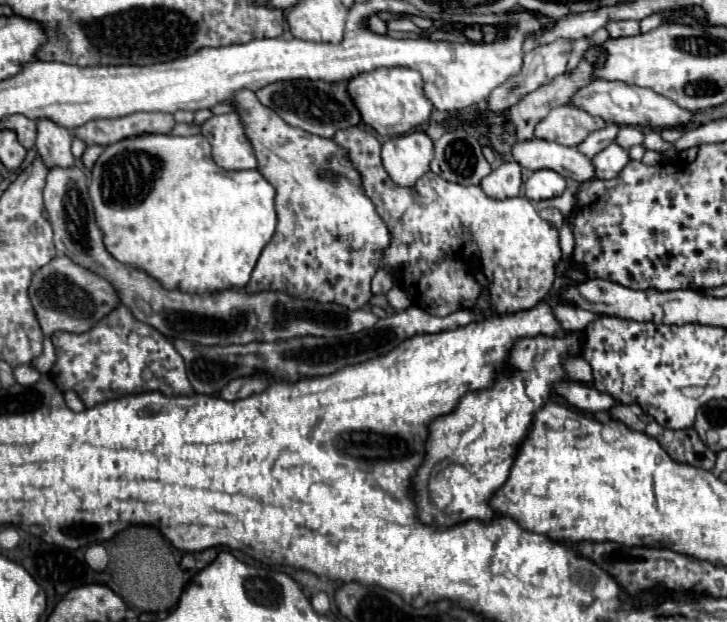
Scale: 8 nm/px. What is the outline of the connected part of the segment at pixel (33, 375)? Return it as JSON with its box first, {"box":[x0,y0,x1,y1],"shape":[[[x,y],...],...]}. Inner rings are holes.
{"box":[14,364,42,386],"shape":[[[22,364],[22,366],[14,368],[14,378],[22,386],[32,386],[42,378],[42,372],[38,372],[32,364]]]}

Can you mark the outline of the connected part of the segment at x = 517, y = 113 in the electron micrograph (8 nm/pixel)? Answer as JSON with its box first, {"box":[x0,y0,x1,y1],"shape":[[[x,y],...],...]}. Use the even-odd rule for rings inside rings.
{"box":[512,60,592,140],"shape":[[[580,60],[580,66],[572,74],[562,74],[552,80],[552,84],[546,84],[544,88],[538,88],[536,92],[520,100],[520,104],[512,108],[512,122],[516,124],[516,134],[520,136],[520,140],[534,140],[536,124],[544,120],[550,110],[564,106],[572,98],[572,92],[576,92],[576,88],[582,88],[592,80],[592,64]]]}

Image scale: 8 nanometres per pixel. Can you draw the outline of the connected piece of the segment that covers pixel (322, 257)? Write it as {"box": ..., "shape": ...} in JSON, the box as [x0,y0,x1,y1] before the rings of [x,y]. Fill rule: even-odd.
{"box":[234,90,390,310],"shape":[[[248,90],[236,92],[234,106],[244,124],[244,134],[254,146],[258,172],[276,188],[274,202],[278,214],[276,232],[262,250],[246,290],[252,288],[252,292],[258,292],[260,288],[280,288],[284,292],[292,292],[292,296],[304,296],[306,300],[316,300],[322,304],[336,302],[348,310],[362,308],[372,296],[370,282],[380,268],[380,252],[388,246],[390,236],[386,224],[376,214],[374,204],[364,194],[360,176],[356,176],[356,170],[352,164],[348,164],[344,150],[330,138],[312,136],[310,132],[284,124],[276,112],[264,108]]]}

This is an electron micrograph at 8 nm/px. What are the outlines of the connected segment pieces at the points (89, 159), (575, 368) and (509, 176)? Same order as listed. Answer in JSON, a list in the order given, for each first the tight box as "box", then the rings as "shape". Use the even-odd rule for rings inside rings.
[{"box":[82,144,104,168],"shape":[[[92,144],[92,146],[88,146],[86,152],[84,152],[84,156],[82,156],[84,166],[86,166],[86,168],[92,168],[94,162],[98,160],[98,156],[102,154],[102,150],[104,150],[104,146],[100,146],[100,144]]]},{"box":[572,358,594,384],"shape":[[[584,358],[572,360],[572,380],[582,382],[582,384],[592,384],[592,380],[594,380],[592,368],[590,368],[590,364]]]},{"box":[482,160,522,200],"shape":[[[514,160],[502,162],[498,168],[494,168],[484,180],[482,180],[482,190],[488,198],[494,200],[506,200],[520,196],[522,190],[522,174],[520,174],[520,164]]]}]

